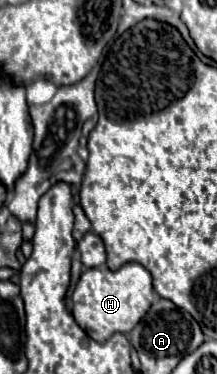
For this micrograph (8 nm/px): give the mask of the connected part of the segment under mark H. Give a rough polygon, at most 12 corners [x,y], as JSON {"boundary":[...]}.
{"boundary":[[139,263],[93,267],[73,291],[73,319],[97,343],[129,333],[151,307]]}

